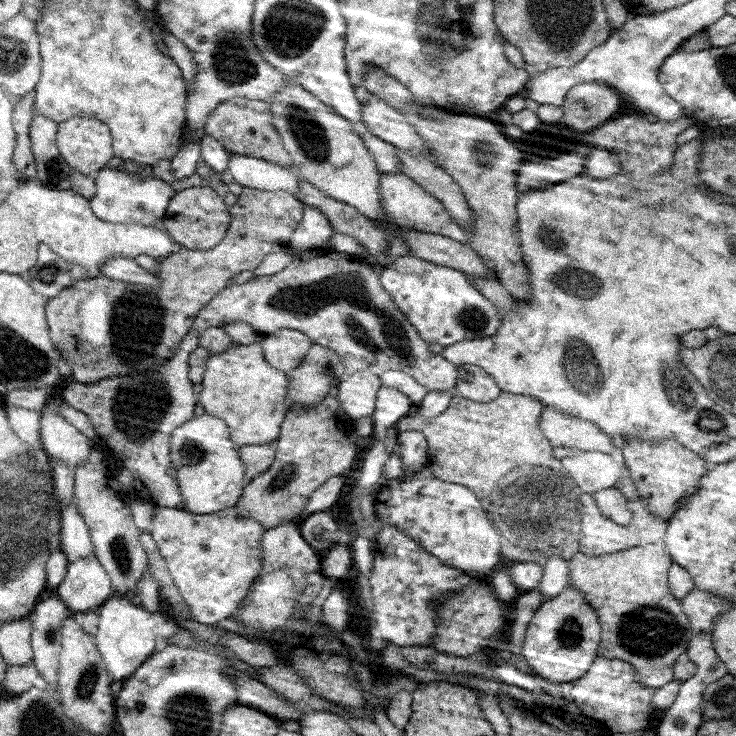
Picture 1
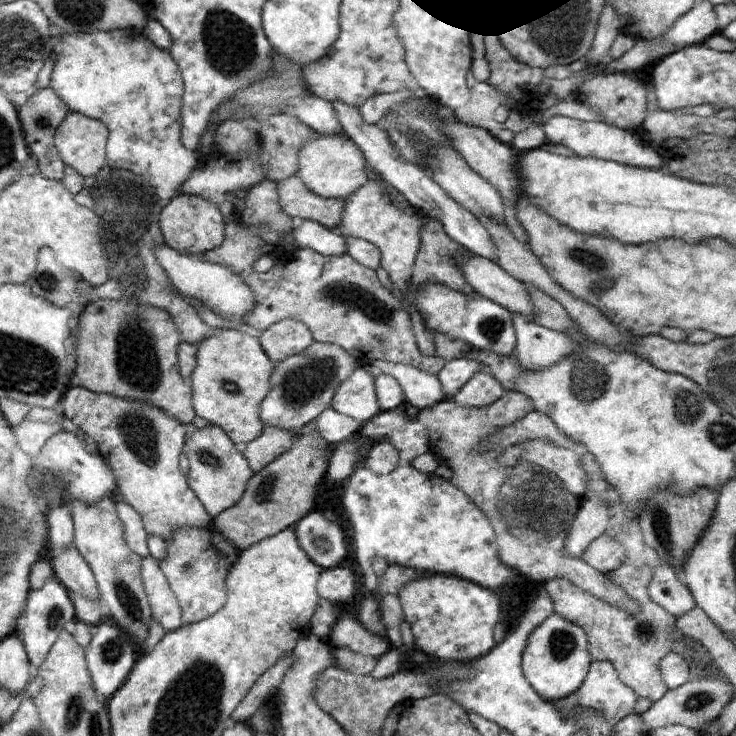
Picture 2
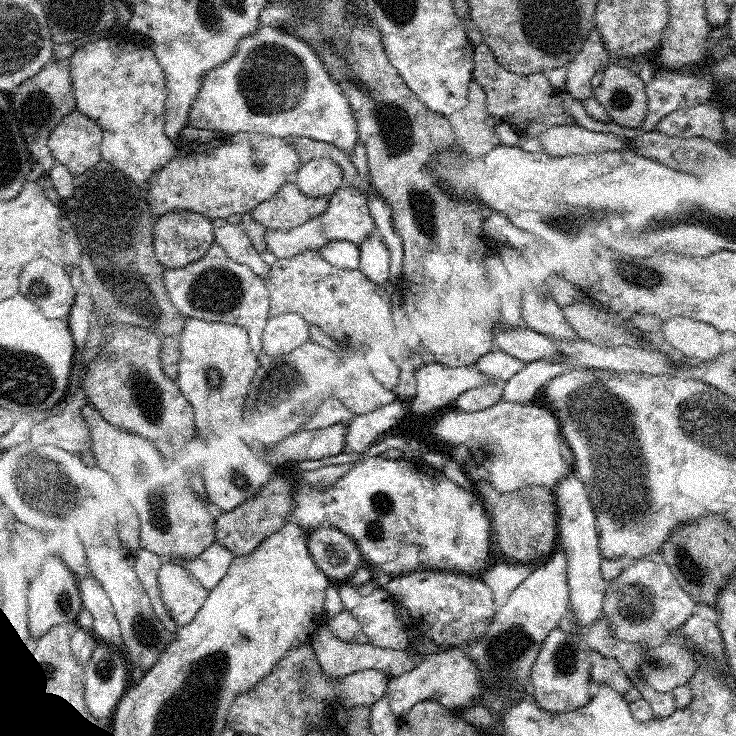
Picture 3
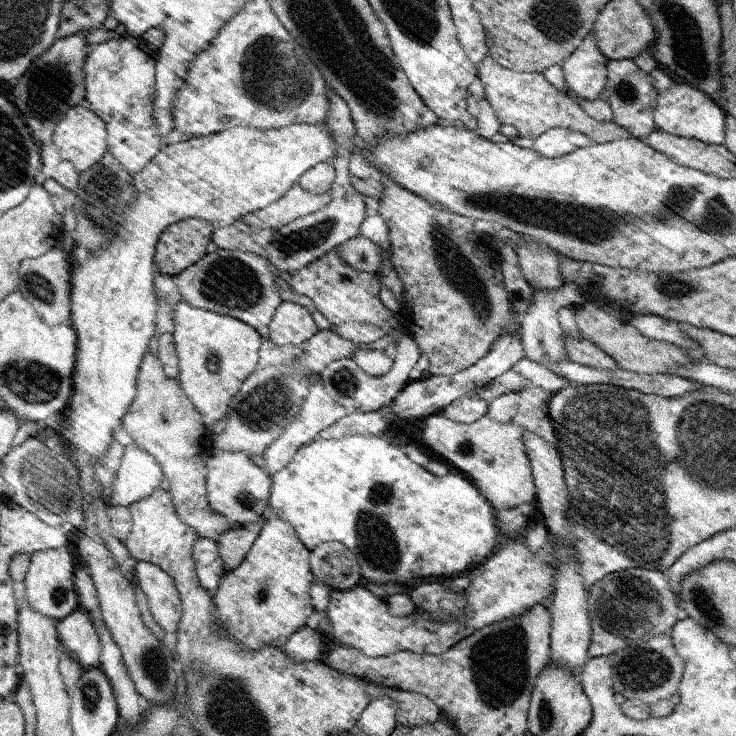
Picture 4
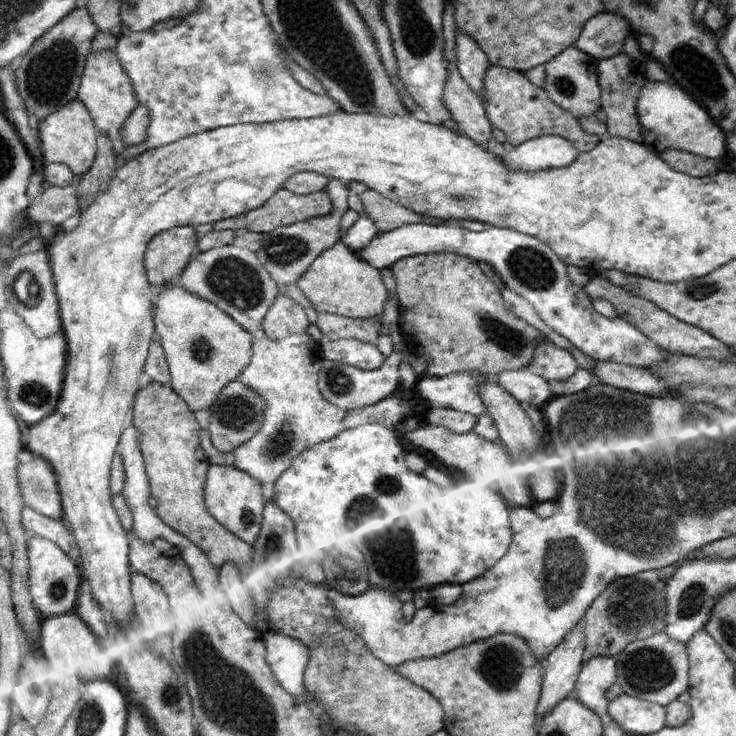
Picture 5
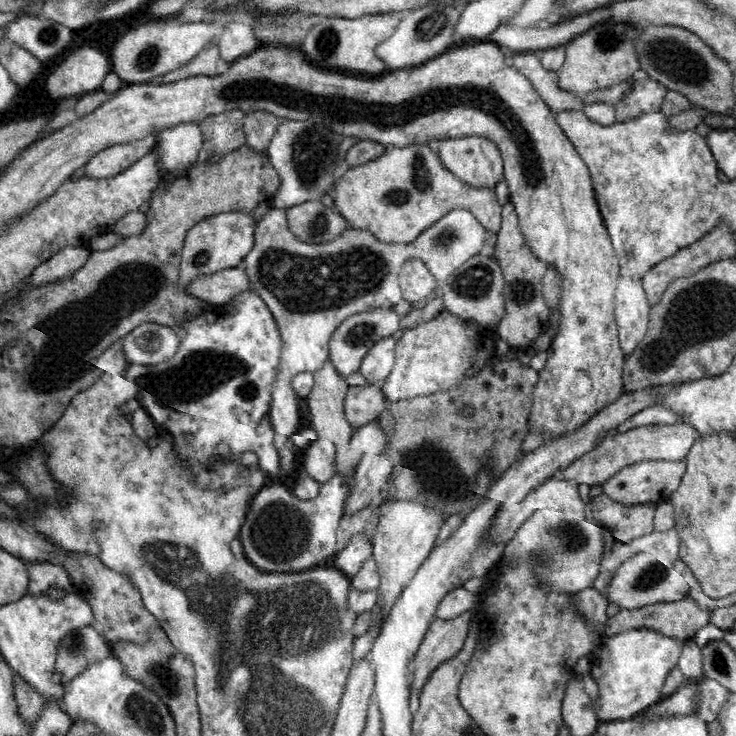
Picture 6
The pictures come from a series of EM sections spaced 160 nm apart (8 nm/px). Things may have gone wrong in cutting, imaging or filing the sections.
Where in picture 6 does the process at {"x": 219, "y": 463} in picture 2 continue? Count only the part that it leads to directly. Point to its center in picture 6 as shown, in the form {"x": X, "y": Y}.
{"x": 218, "y": 244}

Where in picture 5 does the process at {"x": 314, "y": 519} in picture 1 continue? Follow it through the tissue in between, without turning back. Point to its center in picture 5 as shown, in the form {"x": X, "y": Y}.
{"x": 346, "y": 571}

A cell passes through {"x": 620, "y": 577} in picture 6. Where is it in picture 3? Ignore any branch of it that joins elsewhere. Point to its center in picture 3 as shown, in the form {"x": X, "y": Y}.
{"x": 580, "y": 71}

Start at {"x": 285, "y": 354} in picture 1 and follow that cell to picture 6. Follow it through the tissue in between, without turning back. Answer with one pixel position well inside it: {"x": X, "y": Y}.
{"x": 415, "y": 283}

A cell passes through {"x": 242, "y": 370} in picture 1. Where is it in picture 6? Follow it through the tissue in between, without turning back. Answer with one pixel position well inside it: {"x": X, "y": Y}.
{"x": 404, "y": 192}

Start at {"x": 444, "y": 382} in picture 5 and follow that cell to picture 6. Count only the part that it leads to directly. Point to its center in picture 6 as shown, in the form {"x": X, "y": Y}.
{"x": 281, "y": 534}

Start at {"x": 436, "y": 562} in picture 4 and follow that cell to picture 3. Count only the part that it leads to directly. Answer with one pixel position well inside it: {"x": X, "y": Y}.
{"x": 408, "y": 517}

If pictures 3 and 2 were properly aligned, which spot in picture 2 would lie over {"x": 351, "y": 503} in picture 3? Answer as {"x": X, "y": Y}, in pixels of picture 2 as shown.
{"x": 346, "y": 506}

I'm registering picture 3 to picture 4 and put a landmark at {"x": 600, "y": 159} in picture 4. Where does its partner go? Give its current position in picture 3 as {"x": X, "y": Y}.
{"x": 595, "y": 162}

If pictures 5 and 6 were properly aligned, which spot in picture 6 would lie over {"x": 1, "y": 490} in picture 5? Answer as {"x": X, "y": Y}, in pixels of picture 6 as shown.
{"x": 237, "y": 4}

